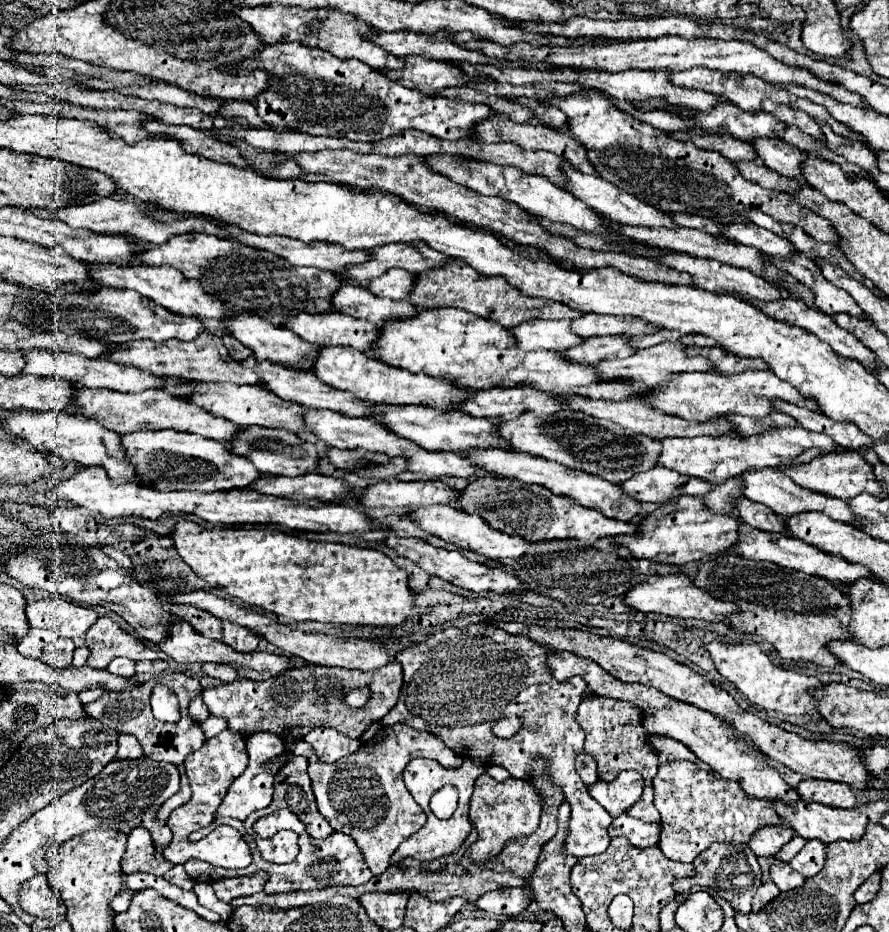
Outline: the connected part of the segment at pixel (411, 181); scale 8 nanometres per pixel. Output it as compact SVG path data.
M323 150L315 154L305 154L305 152L295 154L293 158L297 160L297 164L301 164L301 168L305 168L307 174L317 174L325 182L339 182L339 184L357 186L361 190L381 190L381 192L397 194L409 204L429 206L437 212L445 212L451 218L459 218L473 226L481 226L481 228L499 232L503 236L509 236L511 240L517 240L523 246L545 248L551 256L569 260L583 270L613 266L619 272L639 280L655 280L655 282L669 282L669 284L683 284L683 286L693 284L693 278L687 272L677 272L673 268L667 268L665 264L659 264L657 260L641 260L635 256L625 256L621 252L585 252L585 248L577 248L575 244L569 244L569 240L561 240L561 236L549 236L549 232L545 232L533 216L521 212L517 204L505 204L505 200L497 200L493 196L481 196L479 192L473 192L461 184L455 184L447 176L431 172L421 156L389 158L389 156L363 156L349 150L339 150L339 152Z

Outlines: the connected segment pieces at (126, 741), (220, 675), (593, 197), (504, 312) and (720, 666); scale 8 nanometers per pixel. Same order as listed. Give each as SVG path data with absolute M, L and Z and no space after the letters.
M119 734L119 752L117 760L137 760L143 756L143 748L137 742L135 736L129 734Z
M203 664L203 674L217 678L221 682L233 682L237 678L237 672L225 664Z
M561 166L561 172L567 178L565 190L569 194L573 194L577 200L585 202L595 212L601 212L607 218L623 222L623 224L629 224L629 226L649 226L649 228L667 226L667 228L673 228L673 220L669 220L669 216L665 212L645 204L643 200L637 200L635 196L629 196L627 192L621 192L621 188L613 188L613 184L609 184L607 180L601 180L601 176L597 176L597 174L583 174L583 172L575 170L573 166Z
M451 260L445 268L433 268L429 272L421 272L419 282L415 284L409 298L413 300L413 304L419 310L443 308L443 306L461 308L475 316L491 318L505 328L515 328L521 322L531 320L531 318L543 318L543 320L569 318L569 320L573 320L573 318L583 316L565 304L559 304L553 300L543 300L543 298L529 298L521 290L511 286L503 276L483 276L477 270L469 268L469 264L465 264L463 260Z
M709 642L705 648L711 654L711 660L713 660L717 672L723 678L727 678L731 684L735 684L749 698L749 702L753 702L765 710L775 710L775 712L783 712L783 714L803 714L813 704L813 696L809 694L809 688L823 686L817 678L789 672L789 670L775 666L769 660L769 656L763 654L757 646Z

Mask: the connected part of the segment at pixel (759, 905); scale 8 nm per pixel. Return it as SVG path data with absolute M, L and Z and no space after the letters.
M763 882L761 888L757 890L757 896L753 898L753 912L763 910L777 896L779 896L779 888L773 882Z

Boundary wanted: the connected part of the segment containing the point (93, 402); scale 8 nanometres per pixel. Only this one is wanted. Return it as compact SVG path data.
M79 388L77 390L77 400L73 400L73 410L79 414L85 414L87 418L97 420L101 426L125 436L129 432L139 432L139 430L177 430L177 432L191 432L199 434L203 438L211 440L223 440L231 442L241 434L241 426L217 418L209 414L205 408L189 402L189 400L177 400L175 396L169 396L167 392L161 390L149 390L149 392L139 392L139 394L121 394L113 390L91 390L91 388Z

